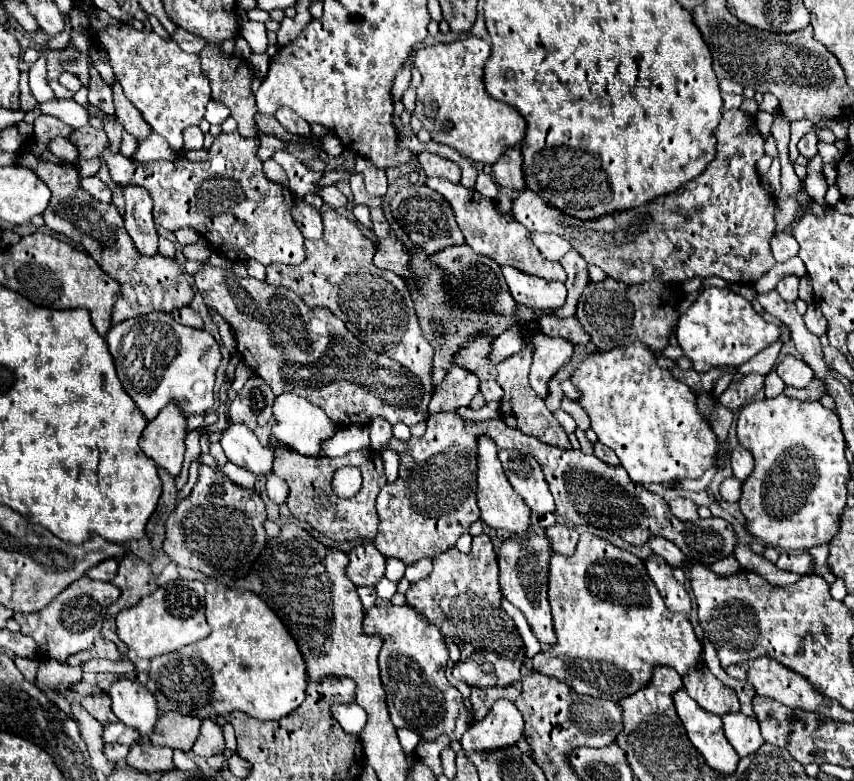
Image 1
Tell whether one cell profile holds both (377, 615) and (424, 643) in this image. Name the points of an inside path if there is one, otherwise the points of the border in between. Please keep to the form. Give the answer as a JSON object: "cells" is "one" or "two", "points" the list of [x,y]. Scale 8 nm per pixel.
{"cells":"one","points":[[399,633]]}

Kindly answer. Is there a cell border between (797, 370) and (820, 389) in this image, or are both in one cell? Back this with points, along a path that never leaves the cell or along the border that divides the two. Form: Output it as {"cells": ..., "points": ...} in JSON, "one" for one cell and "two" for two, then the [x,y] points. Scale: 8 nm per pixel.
{"cells":"two","points":[[786,387],[792,387],[795,389],[806,388],[806,386],[809,386],[810,382],[815,377]]}

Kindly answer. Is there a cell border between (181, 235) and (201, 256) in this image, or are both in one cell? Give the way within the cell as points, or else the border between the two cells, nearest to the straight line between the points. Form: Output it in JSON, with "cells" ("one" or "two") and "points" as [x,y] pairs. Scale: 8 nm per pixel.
{"cells":"two","points":[[184,247],[190,244],[194,244],[194,242],[197,242],[201,237]]}

